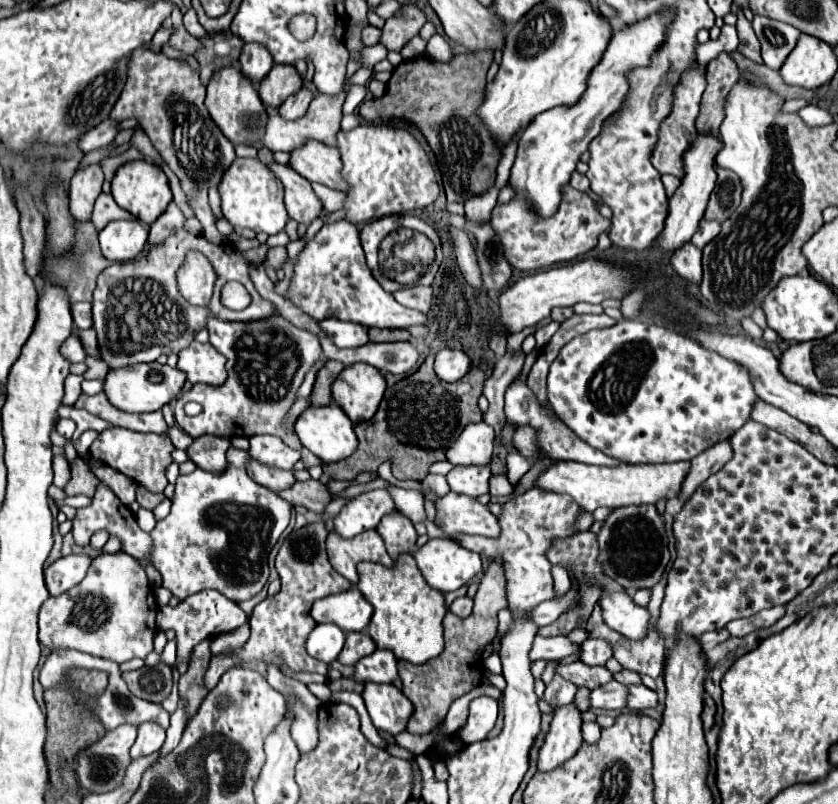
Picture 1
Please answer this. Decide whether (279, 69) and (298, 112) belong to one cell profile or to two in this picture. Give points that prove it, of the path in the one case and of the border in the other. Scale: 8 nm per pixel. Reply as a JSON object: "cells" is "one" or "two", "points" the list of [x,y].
{"cells":"two","points":[[277,109],[280,108],[280,106],[282,106],[282,104],[292,94],[295,94],[295,91],[300,90],[300,88],[303,85]]}

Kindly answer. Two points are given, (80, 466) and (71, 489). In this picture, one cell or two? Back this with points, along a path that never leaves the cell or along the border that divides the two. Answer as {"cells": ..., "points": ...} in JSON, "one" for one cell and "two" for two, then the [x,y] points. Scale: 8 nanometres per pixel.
{"cells":"one","points":[[83,478]]}

